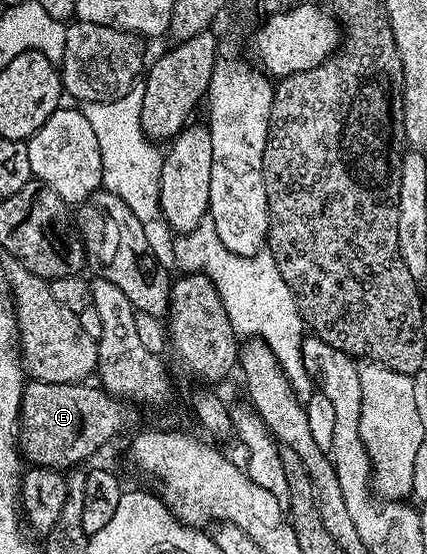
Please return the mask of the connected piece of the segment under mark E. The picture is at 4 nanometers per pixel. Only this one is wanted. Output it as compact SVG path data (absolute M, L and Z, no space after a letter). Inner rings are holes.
M39 379L27 382L23 386L20 450L27 464L36 467L50 467L60 472L77 468L85 459L92 458L105 443L112 442L125 427L133 425L135 411L133 406L127 405L119 396L109 395L102 390L101 386L86 386L90 385L85 382L45 383Z

